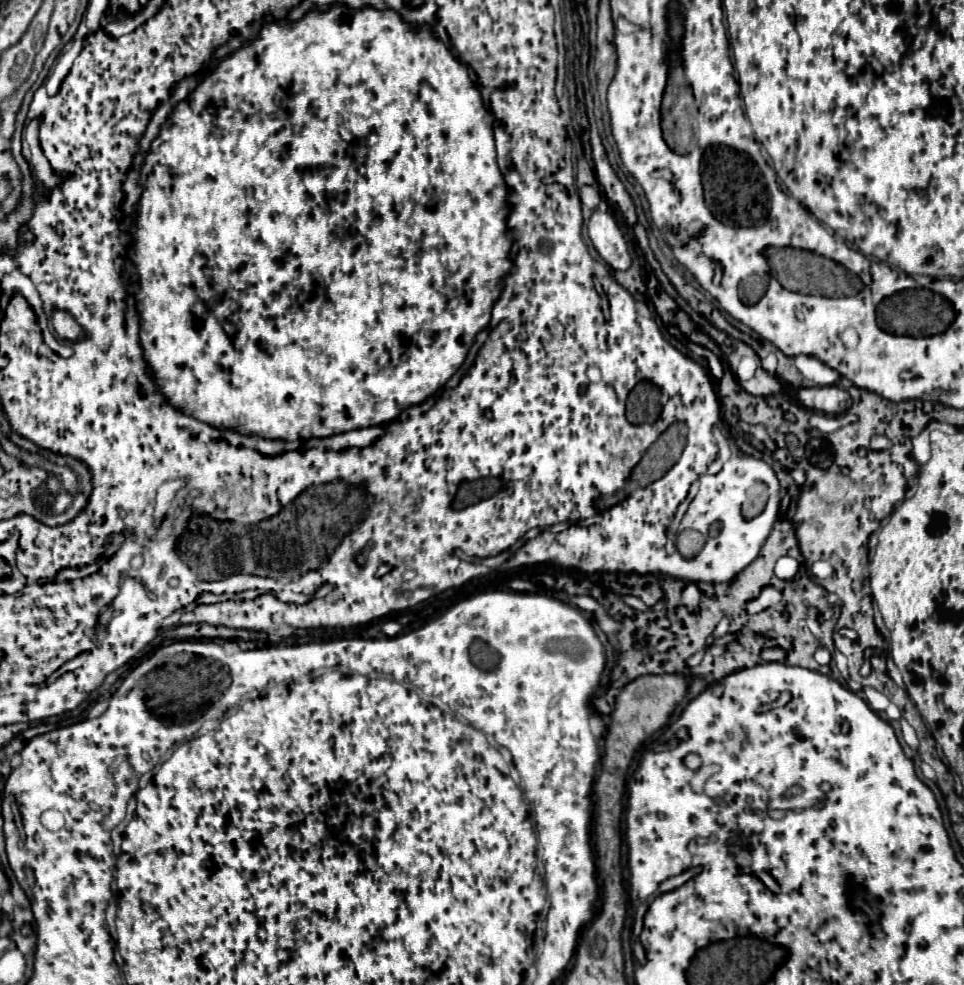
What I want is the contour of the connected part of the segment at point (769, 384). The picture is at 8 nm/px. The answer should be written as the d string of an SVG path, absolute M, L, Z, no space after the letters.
M759 368L751 380L739 382L739 386L741 386L745 392L753 394L753 396L769 396L769 394L777 394L777 392L781 390L779 380L773 378L773 376L769 376L763 368Z

